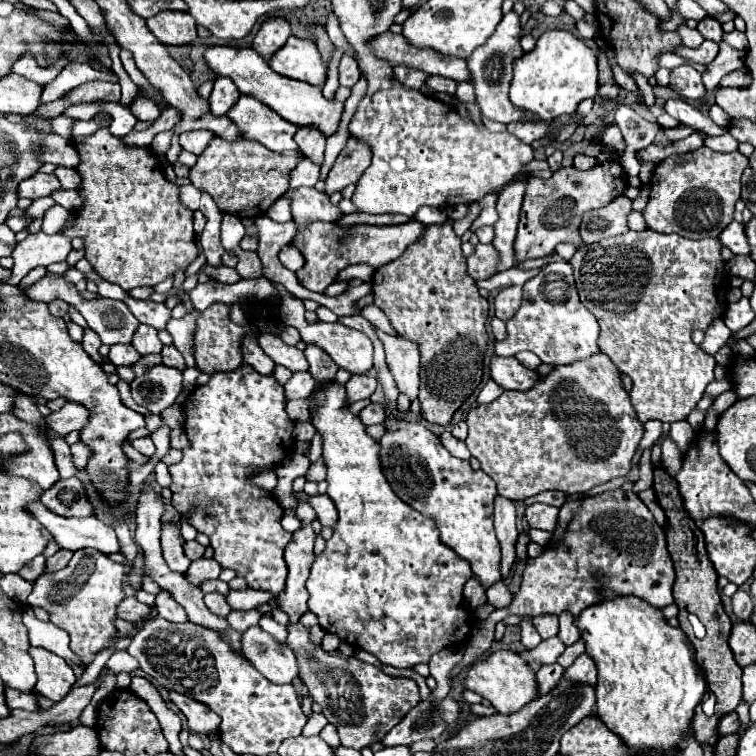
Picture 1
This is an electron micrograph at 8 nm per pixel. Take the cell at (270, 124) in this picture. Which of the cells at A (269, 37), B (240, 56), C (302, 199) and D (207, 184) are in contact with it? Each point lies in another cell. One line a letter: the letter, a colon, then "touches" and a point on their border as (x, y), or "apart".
A: apart
B: touches (271, 109)
C: apart
D: touches (267, 147)

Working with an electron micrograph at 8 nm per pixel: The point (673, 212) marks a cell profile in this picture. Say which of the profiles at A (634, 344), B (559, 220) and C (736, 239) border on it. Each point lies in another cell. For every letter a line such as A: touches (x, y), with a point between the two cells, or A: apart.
A: touches (681, 235)
B: apart
C: touches (725, 227)

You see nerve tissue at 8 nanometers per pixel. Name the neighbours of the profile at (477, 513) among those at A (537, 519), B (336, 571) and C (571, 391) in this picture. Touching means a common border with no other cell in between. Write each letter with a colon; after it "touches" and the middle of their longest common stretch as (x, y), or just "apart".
A: apart
B: touches (421, 513)
C: touches (491, 479)

